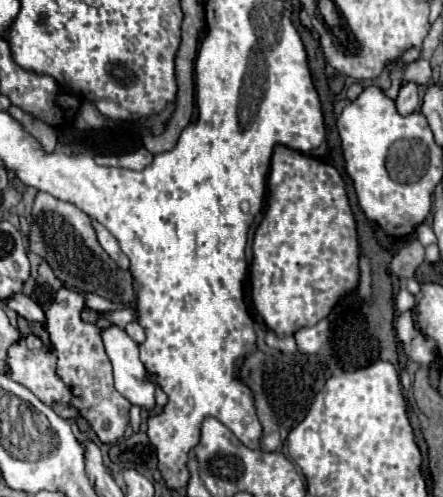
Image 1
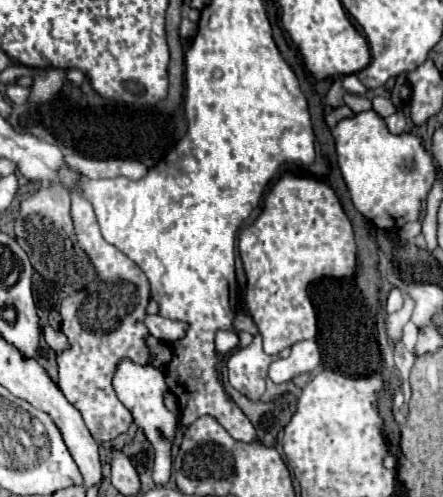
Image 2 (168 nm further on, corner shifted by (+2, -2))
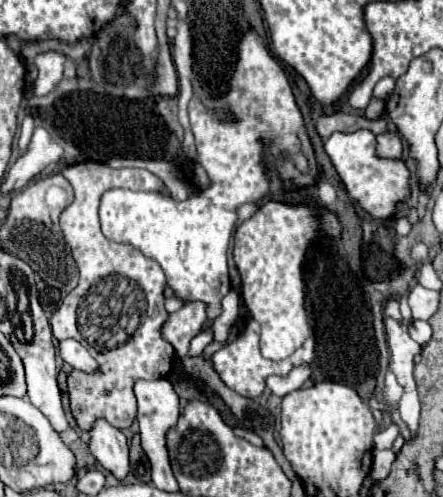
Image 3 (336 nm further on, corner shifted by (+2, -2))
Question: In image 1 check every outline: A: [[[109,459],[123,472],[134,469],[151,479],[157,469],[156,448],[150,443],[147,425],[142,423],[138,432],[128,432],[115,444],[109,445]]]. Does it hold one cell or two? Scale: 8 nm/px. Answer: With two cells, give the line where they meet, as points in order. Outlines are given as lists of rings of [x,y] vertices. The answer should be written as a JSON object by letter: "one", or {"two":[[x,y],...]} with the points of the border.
{"A":"one"}

